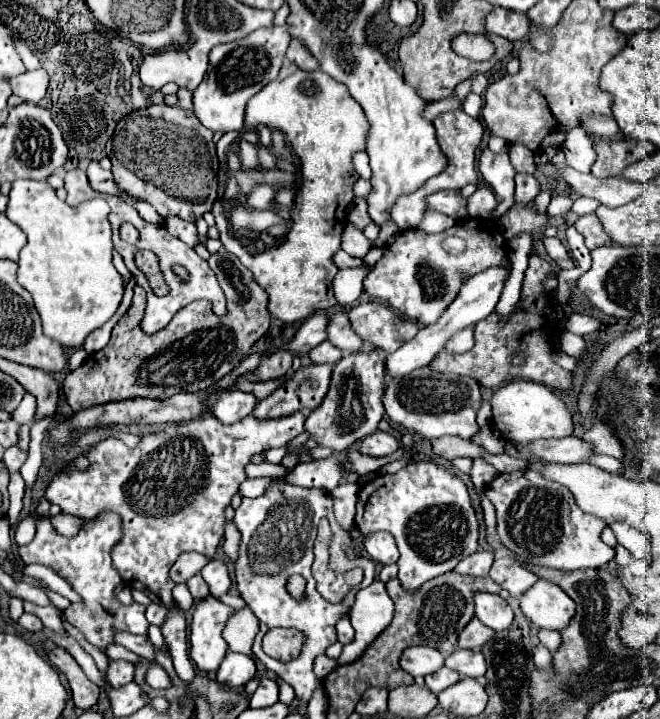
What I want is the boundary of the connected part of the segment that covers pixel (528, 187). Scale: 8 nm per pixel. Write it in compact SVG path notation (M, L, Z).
M516 174L516 198L518 202L530 202L538 196L540 192L540 182L536 180L534 174Z

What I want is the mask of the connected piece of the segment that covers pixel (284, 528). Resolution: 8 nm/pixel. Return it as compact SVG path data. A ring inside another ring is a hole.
M278 480L262 496L258 496L254 500L244 498L240 508L236 510L234 524L242 534L240 556L234 564L236 566L236 584L238 584L238 590L240 590L240 596L244 598L244 602L252 608L252 612L260 620L260 632L254 640L252 650L254 650L256 658L268 670L272 670L276 676L280 676L282 680L286 680L294 688L296 700L310 702L312 694L320 686L320 680L316 678L316 674L312 670L314 658L318 654L324 654L324 650L330 644L336 642L336 630L334 630L336 620L340 616L348 614L348 608L352 608L357 592L374 582L376 566L368 556L356 554L356 558L350 558L344 552L344 548L352 548L352 538L348 536L348 532L334 518L332 496L326 490L320 490L320 488L300 488L300 486L290 484L286 480ZM320 518L330 520L330 526L332 526L332 532L334 532L334 538L336 538L334 550L338 552L338 558L346 556L348 562L352 562L352 566L358 566L358 568L364 570L362 582L356 588L352 588L340 604L326 602L316 592L316 584L314 584L314 578L310 574L312 544L314 544L314 538L316 538L316 526L318 526ZM292 574L302 574L306 578L306 594L308 596L306 596L304 602L292 600L292 596L286 592L286 580ZM276 626L296 628L296 630L302 630L306 634L304 650L302 650L300 658L294 660L294 664L276 662L262 652L262 636L270 628L276 628Z

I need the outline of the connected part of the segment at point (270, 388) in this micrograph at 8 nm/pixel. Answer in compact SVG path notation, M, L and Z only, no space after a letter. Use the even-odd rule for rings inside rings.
M276 378L276 380L266 380L266 382L248 382L248 380L240 380L236 382L236 386L232 386L230 390L240 390L240 392L250 392L256 396L256 400L264 400L266 396L270 396L276 388L280 388L284 384L286 378Z

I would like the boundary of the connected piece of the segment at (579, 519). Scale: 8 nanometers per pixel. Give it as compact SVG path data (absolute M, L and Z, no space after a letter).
M536 468L498 474L486 486L486 496L496 508L498 536L502 544L528 564L578 570L600 568L614 558L614 548L600 540L606 522L582 512L566 486L548 480Z

